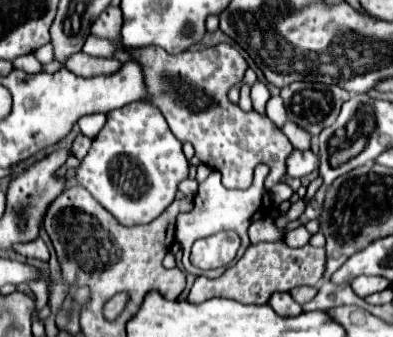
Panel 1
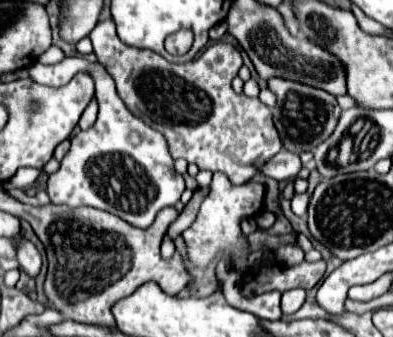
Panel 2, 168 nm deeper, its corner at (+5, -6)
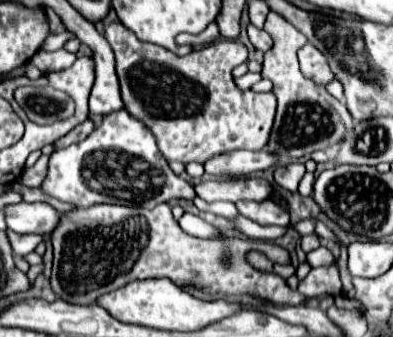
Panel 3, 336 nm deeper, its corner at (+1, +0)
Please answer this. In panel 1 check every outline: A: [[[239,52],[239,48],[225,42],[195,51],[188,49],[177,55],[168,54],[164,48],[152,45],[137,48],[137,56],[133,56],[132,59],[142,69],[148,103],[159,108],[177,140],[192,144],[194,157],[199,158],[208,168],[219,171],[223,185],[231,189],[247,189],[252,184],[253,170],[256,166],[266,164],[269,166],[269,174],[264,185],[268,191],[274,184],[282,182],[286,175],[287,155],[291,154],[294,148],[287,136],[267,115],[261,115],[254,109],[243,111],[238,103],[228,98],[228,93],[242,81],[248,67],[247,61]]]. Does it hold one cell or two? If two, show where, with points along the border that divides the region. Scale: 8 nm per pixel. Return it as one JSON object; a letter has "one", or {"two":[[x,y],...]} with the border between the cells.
{"A":"one"}

